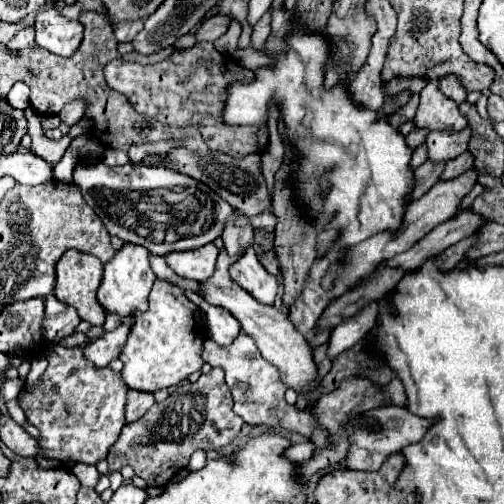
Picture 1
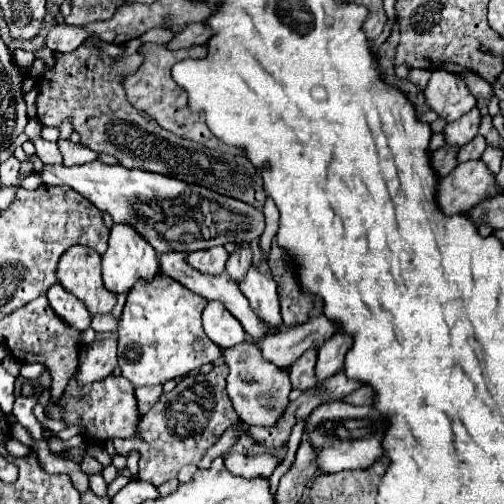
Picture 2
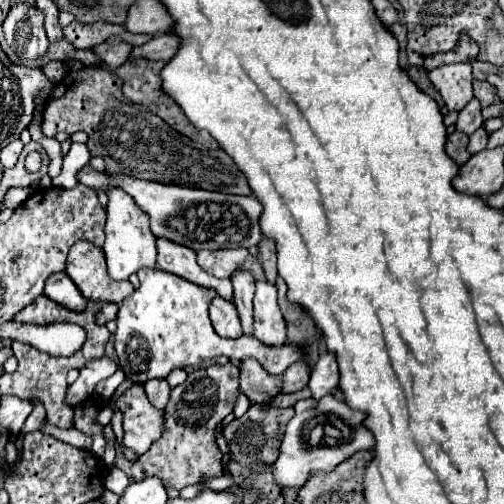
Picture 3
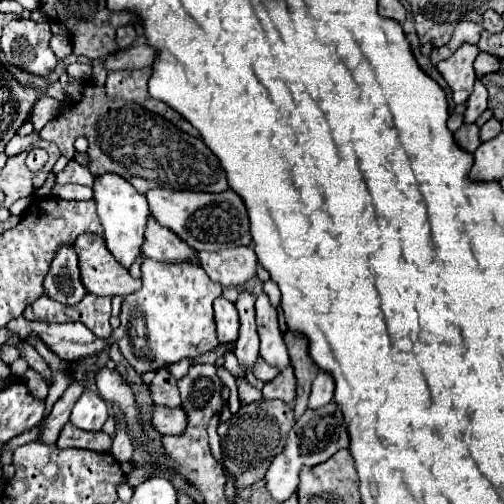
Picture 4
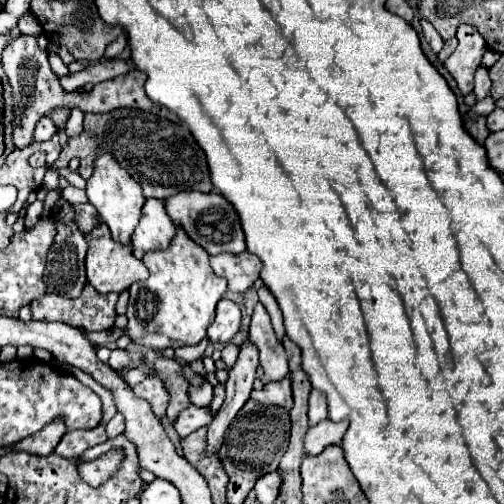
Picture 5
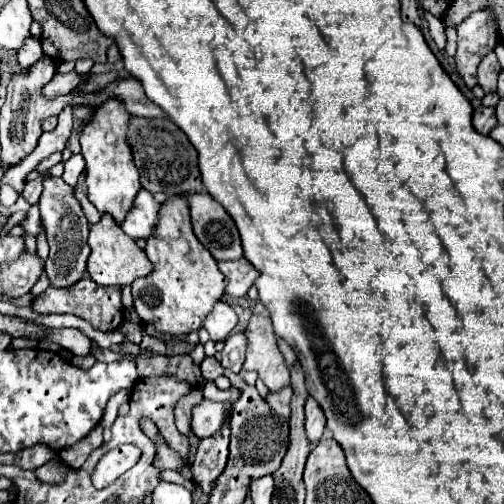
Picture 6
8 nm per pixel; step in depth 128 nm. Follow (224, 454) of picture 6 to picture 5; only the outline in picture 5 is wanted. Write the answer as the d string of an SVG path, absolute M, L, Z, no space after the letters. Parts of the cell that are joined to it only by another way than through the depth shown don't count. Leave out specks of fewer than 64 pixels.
M246 340L240 350L240 358L236 366L230 370L230 378L226 382L226 398L220 410L214 416L214 422L208 426L208 436L206 436L206 452L214 454L220 450L224 442L224 434L228 430L228 424L234 420L236 412L246 404L250 392L252 392L252 382L256 378L256 368L258 368L258 356L256 348Z

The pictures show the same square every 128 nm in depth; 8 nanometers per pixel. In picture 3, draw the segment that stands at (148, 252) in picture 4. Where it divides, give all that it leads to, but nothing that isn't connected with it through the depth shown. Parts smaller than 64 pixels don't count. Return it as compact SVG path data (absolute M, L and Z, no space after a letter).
M158 238L156 246L158 246L158 264L156 266L160 270L182 276L182 278L186 278L186 280L190 280L194 284L214 288L218 292L218 296L232 300L232 282L208 276L198 266L196 252L192 252L192 248L184 248L184 246L174 244L170 240L164 240L164 238Z

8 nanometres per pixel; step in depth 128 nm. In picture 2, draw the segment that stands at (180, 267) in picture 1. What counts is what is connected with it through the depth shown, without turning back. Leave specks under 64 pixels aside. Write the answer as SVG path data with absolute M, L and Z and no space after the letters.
M216 246L216 248L196 250L188 254L188 264L192 264L196 270L204 274L222 274L228 256L230 254L226 252L224 246Z

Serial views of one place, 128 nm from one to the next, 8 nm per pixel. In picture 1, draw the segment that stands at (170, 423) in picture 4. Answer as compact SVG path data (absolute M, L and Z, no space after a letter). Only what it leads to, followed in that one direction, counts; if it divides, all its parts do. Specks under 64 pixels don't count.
M50 344L44 348L44 356L48 360L44 384L28 392L20 402L30 424L40 430L42 456L58 462L72 460L96 464L106 458L110 446L126 426L128 386L118 372L112 372L110 368L92 368L92 364L84 360L82 346L64 348L60 344Z

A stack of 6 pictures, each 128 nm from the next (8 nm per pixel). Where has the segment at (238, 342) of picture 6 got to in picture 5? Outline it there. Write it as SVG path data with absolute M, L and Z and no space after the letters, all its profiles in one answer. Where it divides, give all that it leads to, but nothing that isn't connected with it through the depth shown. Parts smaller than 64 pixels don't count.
M226 344L224 348L222 348L222 360L224 360L224 364L228 366L228 368L232 368L234 364L236 364L236 360L238 360L238 354L240 354L240 346L236 346L236 344Z

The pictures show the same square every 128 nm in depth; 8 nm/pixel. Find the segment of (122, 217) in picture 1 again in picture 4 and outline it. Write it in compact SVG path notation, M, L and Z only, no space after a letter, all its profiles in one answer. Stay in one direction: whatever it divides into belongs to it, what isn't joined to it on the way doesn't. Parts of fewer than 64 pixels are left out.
M152 190L146 194L150 212L156 216L156 220L176 232L192 250L224 250L224 248L236 248L236 246L250 246L250 224L246 208L236 196L236 192L220 192L220 194L206 194L206 192L191 190Z

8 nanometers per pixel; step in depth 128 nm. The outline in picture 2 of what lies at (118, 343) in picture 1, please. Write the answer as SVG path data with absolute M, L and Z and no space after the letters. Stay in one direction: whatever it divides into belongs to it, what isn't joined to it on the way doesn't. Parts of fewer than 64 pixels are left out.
M116 336L102 342L92 342L84 346L84 352L80 354L80 366L76 372L76 382L80 386L86 386L96 380L104 380L112 374L116 368Z

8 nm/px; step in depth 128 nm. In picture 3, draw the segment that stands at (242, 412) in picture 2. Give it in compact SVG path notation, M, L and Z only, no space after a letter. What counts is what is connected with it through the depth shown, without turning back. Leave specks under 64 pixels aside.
M242 360L240 388L252 404L268 404L272 396L280 392L280 376L270 376L256 360Z

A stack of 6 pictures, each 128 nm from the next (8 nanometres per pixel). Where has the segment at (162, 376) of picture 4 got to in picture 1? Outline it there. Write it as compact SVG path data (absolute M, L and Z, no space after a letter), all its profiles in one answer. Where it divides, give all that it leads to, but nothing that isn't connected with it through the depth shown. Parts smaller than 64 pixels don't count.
M128 390L128 404L126 404L126 420L134 422L142 418L148 408L154 404L154 394L150 392L140 392L140 390Z

